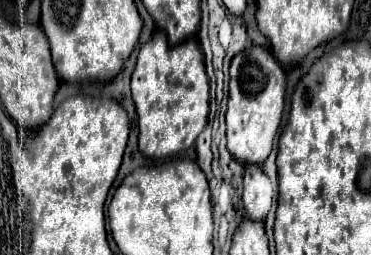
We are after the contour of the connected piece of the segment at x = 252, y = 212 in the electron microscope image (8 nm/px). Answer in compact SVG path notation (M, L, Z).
M245 166L245 190L243 204L249 220L265 220L273 202L271 182L259 166Z

